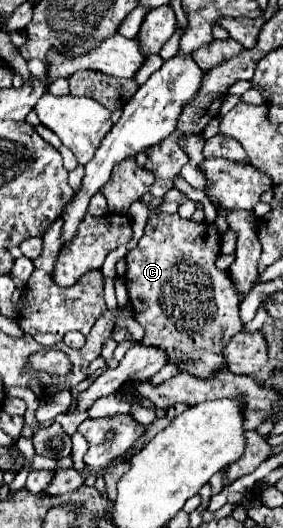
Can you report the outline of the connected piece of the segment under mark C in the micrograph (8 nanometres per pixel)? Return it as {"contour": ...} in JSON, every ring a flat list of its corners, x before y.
{"contour":[[155,214,147,220,145,234,139,244,125,256,129,300,135,320,145,328,145,336,139,344,163,350,169,364,175,364,179,372,187,372,199,380,211,380,227,368,223,356,225,344,243,330,243,322,239,318,239,294,231,284,229,274,215,268,219,252,221,236,215,224,195,224,193,220,183,220,179,214]]}

